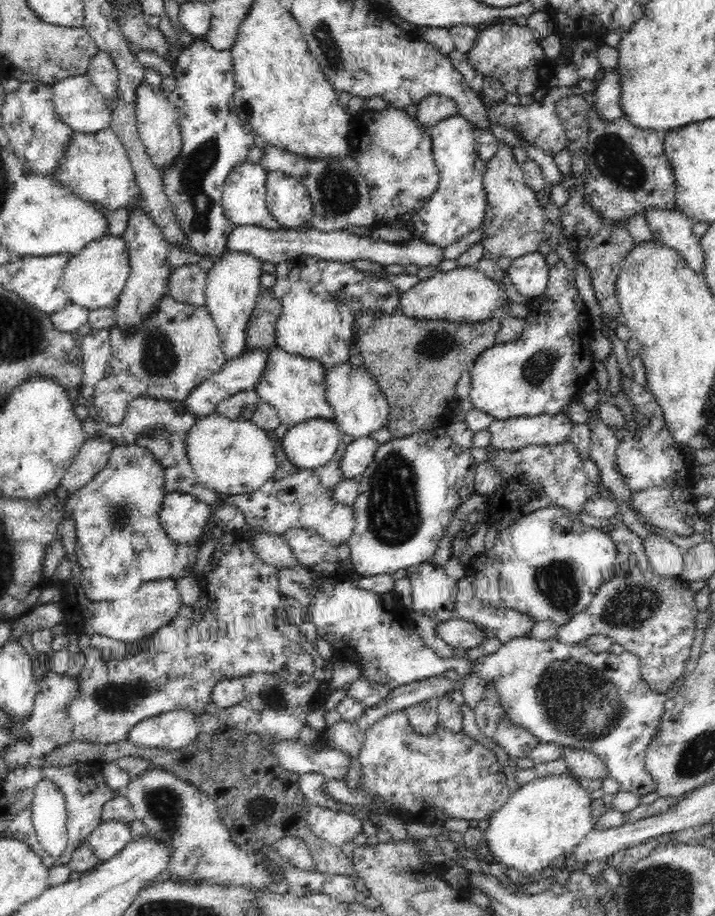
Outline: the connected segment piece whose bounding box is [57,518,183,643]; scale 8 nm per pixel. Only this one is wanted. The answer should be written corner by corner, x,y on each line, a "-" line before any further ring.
72,519
61,521
57,527
57,538
62,541
66,559
72,564
71,575
62,585
63,595
58,602
63,607
65,618
62,629
65,631
88,636
97,634
114,638
114,640
122,640
125,643
134,643
155,634
178,615
183,603
182,596
176,589
175,579
153,580
144,583
130,597
120,600
94,602
88,599
81,583
81,569
75,556
77,531

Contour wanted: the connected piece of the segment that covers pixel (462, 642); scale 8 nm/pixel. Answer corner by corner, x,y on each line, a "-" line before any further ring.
453,617
446,622
438,623
436,634
451,647
468,650
482,645
488,639
485,628
468,620

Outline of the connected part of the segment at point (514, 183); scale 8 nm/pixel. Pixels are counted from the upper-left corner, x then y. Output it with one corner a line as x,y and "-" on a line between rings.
502,144
485,163
483,176
484,190
487,196
485,219
483,220
483,257
490,259
505,271
513,260
536,252
544,240
545,213
536,193
524,180
521,164
514,161
514,148
510,144

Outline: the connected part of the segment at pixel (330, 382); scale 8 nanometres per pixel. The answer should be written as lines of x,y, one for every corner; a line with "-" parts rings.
349,361
330,367
325,372
325,397
334,411
334,422
340,429
340,434
348,434
354,439
370,437
373,432
380,430
389,417
389,406
386,397
382,394
377,380
369,374
366,368
359,368

